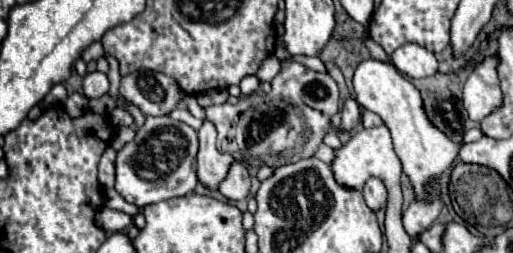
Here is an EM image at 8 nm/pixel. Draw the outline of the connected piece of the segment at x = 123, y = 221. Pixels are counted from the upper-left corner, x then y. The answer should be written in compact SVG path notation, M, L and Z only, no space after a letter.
M101 208L95 214L95 222L97 226L101 226L105 232L121 232L131 224L131 216L119 210L111 210L111 208Z

